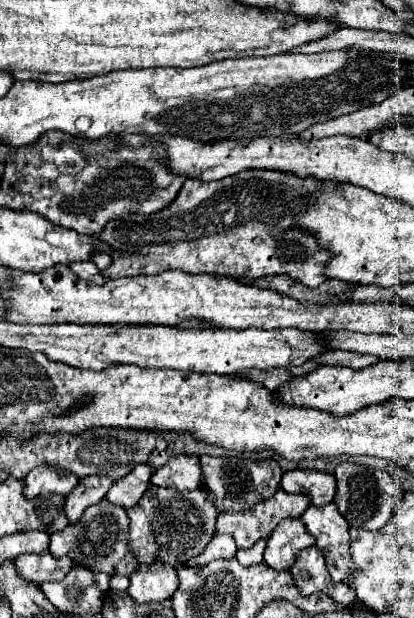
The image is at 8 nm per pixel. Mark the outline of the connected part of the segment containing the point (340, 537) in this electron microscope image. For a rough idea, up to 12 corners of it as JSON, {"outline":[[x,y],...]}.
{"outline":[[308,506],[300,516],[334,582],[354,572],[350,524],[338,508]]}

